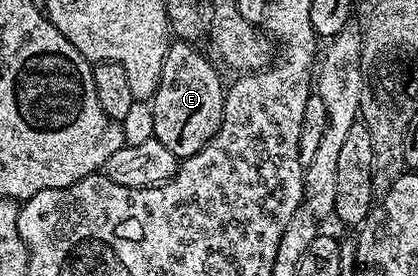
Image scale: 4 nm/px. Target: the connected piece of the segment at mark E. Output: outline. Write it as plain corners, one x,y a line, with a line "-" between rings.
192,42
186,44
169,43
166,62
162,62
162,74
156,87
156,93
151,98
152,113
154,114
154,138
170,150
177,158
193,156
214,138
218,126
222,122
224,113
224,93
226,91
225,81
220,81
220,76
216,73
217,65
207,60
202,53
196,49
197,45

